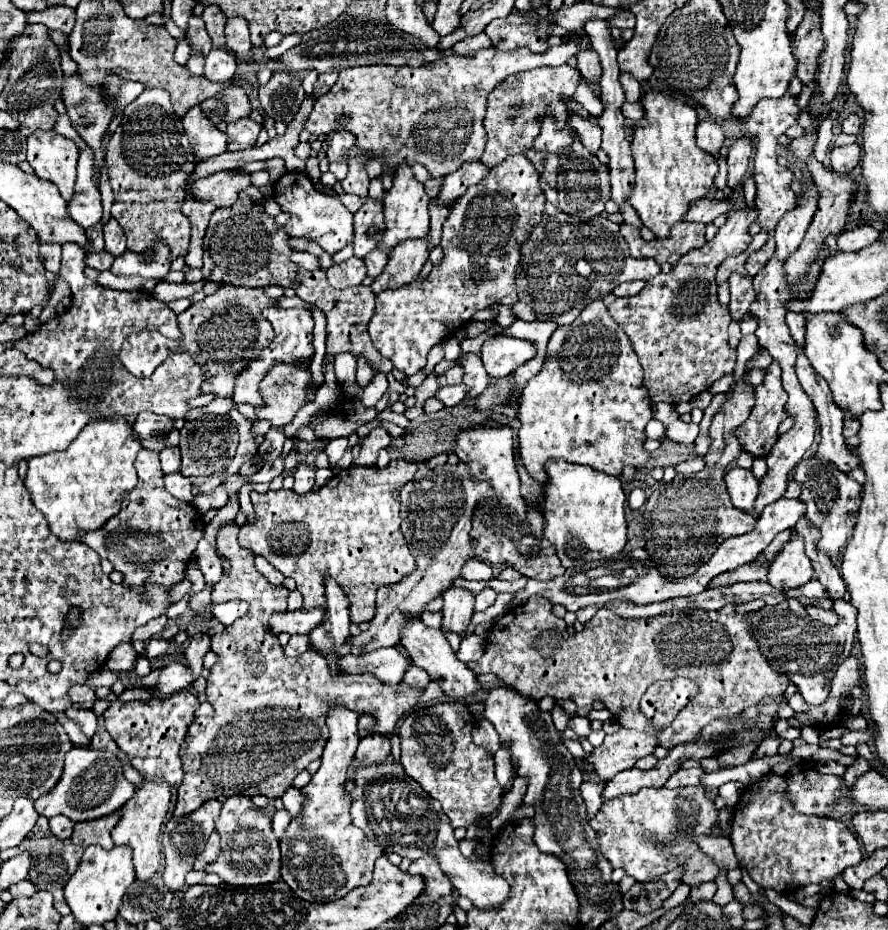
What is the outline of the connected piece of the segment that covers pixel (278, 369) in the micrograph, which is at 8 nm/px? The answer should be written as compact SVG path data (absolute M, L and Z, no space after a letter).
M273 364L265 378L259 382L259 394L263 398L265 408L255 408L257 418L267 418L279 428L291 424L297 410L303 408L303 404L307 402L307 390L303 390L303 386L309 380L311 372L301 364Z

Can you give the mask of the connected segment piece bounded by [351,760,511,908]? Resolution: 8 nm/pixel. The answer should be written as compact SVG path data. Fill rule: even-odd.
M387 760L387 764L379 764L379 766L373 764L373 766L359 768L355 772L355 784L357 784L357 788L351 792L351 796L353 796L351 818L353 818L353 824L359 826L371 842L379 844L385 852L395 852L395 854L399 854L403 858L411 858L411 860L431 854L431 856L439 858L439 866L451 878L453 888L461 896L469 898L475 908L501 908L503 906L503 902L509 898L509 892L511 892L507 880L503 876L497 876L489 862L481 862L477 858L463 858L463 854L459 852L457 840L453 836L453 828L451 828L441 804L435 798L431 798L415 780L411 780L401 770L401 764Z

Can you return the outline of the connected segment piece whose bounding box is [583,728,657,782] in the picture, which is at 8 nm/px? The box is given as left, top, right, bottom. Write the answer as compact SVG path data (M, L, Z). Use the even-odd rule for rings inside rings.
M621 728L617 734L605 736L603 744L585 754L583 764L591 766L601 780L611 780L617 772L633 768L635 762L647 754L653 754L657 746L657 732L631 732Z

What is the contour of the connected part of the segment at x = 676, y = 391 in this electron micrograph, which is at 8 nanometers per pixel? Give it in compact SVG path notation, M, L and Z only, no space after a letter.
M749 208L731 212L711 242L683 254L671 272L661 272L647 280L647 286L637 296L617 298L609 306L613 320L625 330L639 356L645 372L645 388L653 404L689 402L715 380L733 372L735 350L731 350L727 342L731 316L729 310L717 302L715 270L727 256L737 256L747 250L751 244L747 230L755 216L757 212L749 212Z

